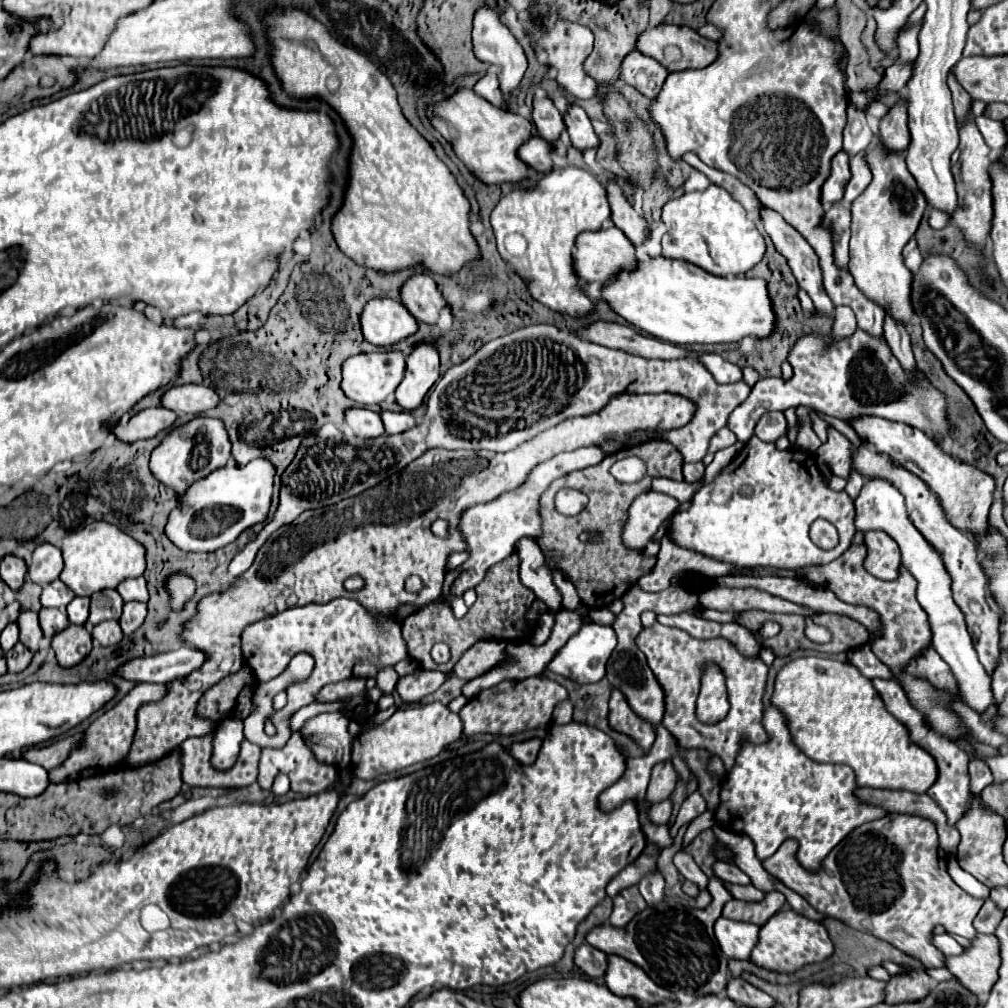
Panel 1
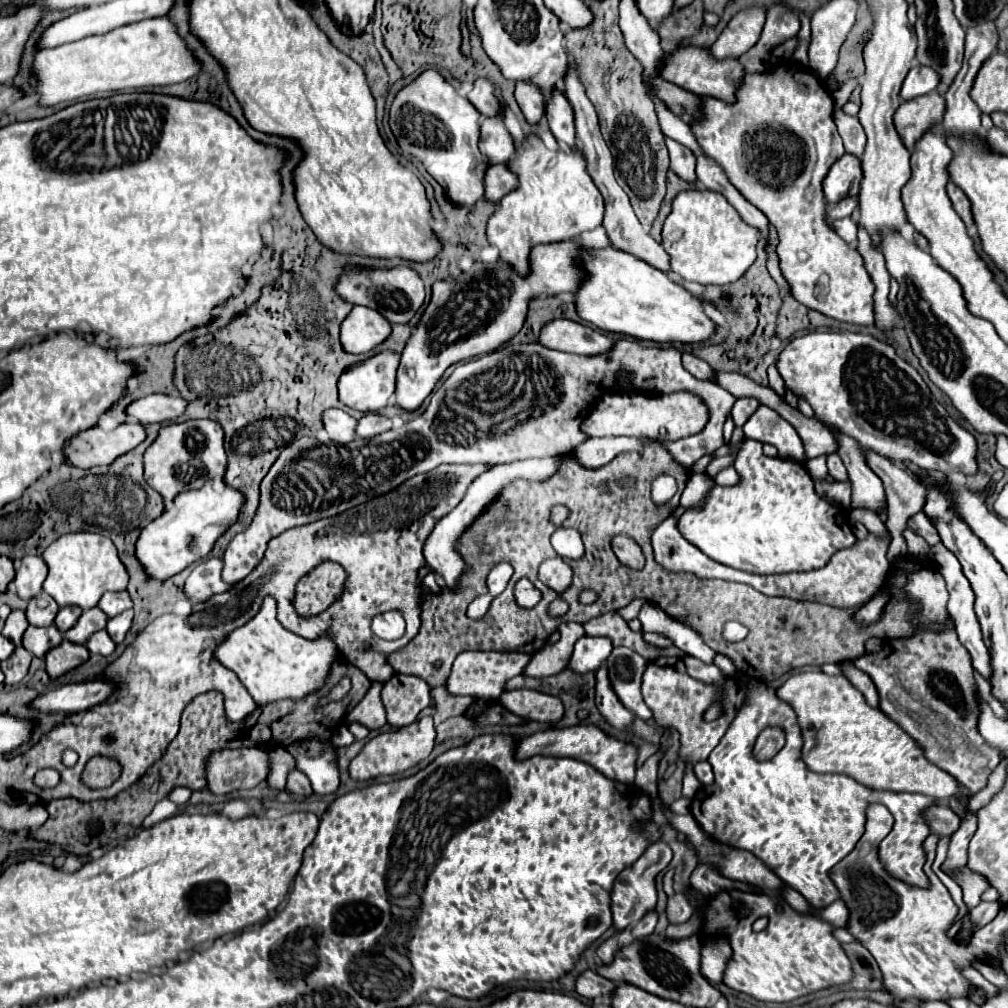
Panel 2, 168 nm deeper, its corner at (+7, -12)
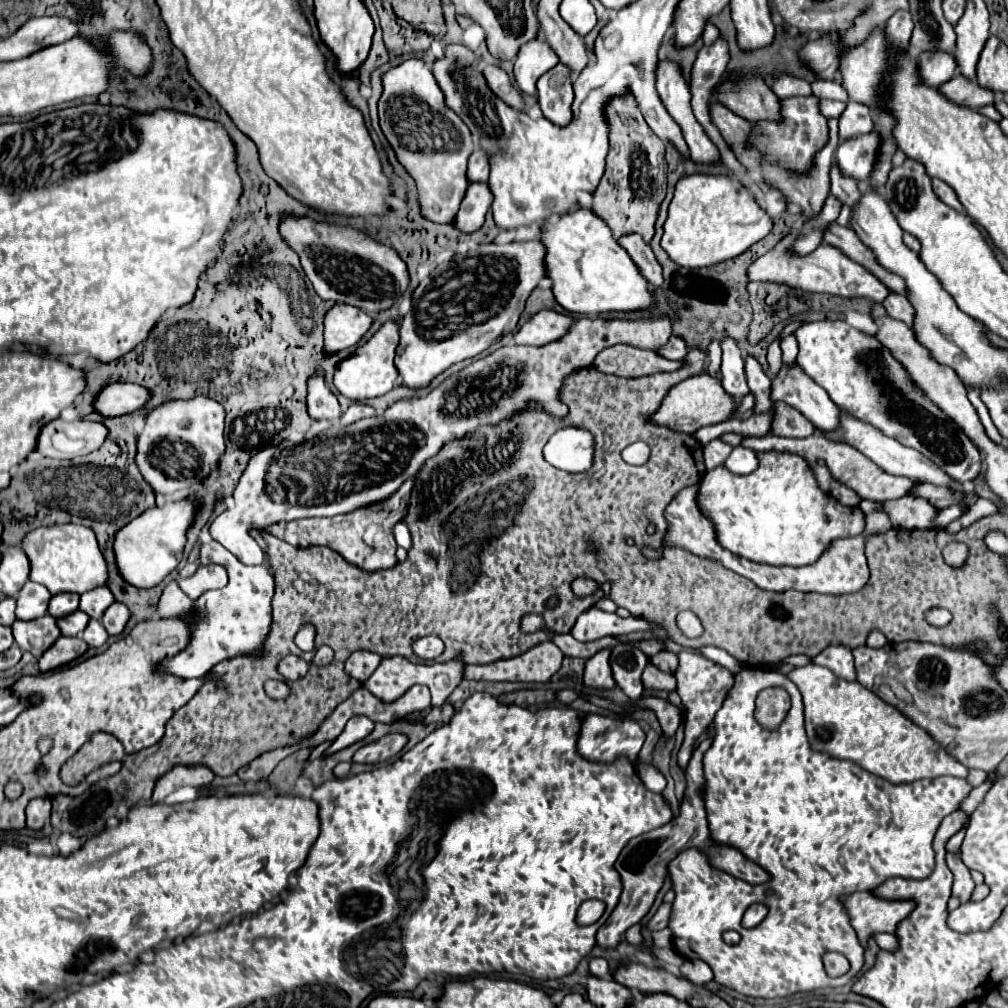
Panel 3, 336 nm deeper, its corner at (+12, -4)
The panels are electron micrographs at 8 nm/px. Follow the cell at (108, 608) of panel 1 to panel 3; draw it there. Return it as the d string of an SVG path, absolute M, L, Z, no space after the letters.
M81 609L73 611L73 613L67 615L67 617L57 619L57 625L59 625L61 633L67 635L67 637L77 637L77 635L81 635L81 631L87 627L87 623L89 623L89 615L83 613Z

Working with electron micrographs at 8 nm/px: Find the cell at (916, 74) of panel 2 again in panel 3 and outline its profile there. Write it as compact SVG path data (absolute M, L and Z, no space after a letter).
M919 53L917 73L923 85L939 87L955 75L957 63L949 53Z

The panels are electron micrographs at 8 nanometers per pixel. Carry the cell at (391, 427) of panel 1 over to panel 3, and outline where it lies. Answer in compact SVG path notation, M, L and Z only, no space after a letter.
M353 403L343 415L341 415L341 425L349 425L353 421L359 421L359 419L365 419L365 417L373 417L375 415L375 409L365 405L365 403Z

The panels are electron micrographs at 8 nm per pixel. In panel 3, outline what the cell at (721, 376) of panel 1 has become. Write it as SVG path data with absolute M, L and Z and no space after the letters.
M671 337L671 339L669 339L669 345L667 345L665 349L661 349L659 355L667 357L667 359L677 359L677 361L681 361L681 359L687 357L687 353L689 353L689 349L687 349L685 341L679 339L679 337Z

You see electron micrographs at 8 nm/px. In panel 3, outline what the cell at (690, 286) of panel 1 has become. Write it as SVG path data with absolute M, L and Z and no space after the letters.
M579 207L555 223L545 223L541 241L547 247L545 265L549 265L555 299L567 311L589 317L657 307L653 285L641 275L635 261L611 235L607 223L595 213Z

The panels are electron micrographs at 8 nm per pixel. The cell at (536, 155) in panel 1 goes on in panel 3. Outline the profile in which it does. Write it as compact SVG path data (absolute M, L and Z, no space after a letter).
M471 183L467 189L467 195L461 203L461 209L455 217L457 227L465 233L477 231L485 221L491 201L493 201L493 193L487 183Z

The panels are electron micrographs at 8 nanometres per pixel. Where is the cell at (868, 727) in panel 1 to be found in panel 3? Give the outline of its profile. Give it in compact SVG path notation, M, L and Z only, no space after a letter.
M819 665L795 667L787 677L797 685L805 705L805 729L809 747L835 759L847 759L869 773L891 783L913 783L925 777L967 777L967 769L949 757L933 737L901 715L893 705L865 691L857 681L839 679L831 669Z

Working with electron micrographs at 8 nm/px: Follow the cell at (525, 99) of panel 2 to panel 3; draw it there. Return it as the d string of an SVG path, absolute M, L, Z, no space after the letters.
M537 39L537 41L525 43L519 49L515 65L513 65L513 75L515 75L515 81L517 81L519 89L525 95L535 97L537 95L537 87L535 87L537 79L545 71L555 67L557 63L559 63L559 59L557 59L557 55L553 53L553 49L549 47L547 41Z

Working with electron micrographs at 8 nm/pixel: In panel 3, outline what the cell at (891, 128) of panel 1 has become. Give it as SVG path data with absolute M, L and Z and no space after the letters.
M955 75L947 83L943 83L939 87L939 91L951 103L961 105L961 107L969 107L969 109L977 109L977 107L989 105L989 103L993 103L993 97L995 97L987 89L981 89L975 81L967 81L961 75Z

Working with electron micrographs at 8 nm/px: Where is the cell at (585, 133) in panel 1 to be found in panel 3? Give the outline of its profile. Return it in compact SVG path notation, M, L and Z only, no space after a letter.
M557 63L537 81L537 101L543 115L559 125L565 127L571 121L571 105L573 105L573 81L571 73L565 65Z

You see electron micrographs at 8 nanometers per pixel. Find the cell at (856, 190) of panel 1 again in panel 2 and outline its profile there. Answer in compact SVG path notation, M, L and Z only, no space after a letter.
M846 197L834 205L828 205L828 217L830 219L844 219L848 215L852 215L856 207L856 197Z

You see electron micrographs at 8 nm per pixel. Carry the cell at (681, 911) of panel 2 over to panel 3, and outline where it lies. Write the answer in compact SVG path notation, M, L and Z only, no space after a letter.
M661 903L661 907L657 909L657 913L649 919L647 927L651 931L657 931L657 929L663 929L669 925L669 917L671 917L671 903Z

